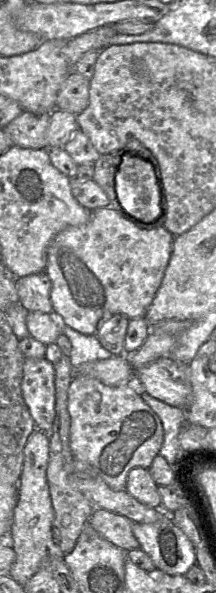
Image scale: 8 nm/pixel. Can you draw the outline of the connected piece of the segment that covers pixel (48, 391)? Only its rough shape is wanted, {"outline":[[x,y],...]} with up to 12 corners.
{"outline":[[25,358],[22,394],[38,429],[55,418],[55,368]]}

